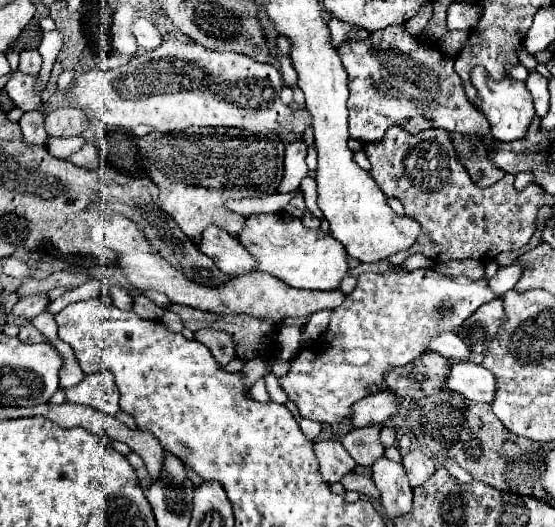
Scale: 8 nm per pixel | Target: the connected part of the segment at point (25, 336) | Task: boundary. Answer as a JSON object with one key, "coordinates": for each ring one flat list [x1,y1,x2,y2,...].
{"coordinates":[[27,324,27,326,21,326,21,330,19,330,19,340,21,340,21,342,27,342,27,344,35,344,35,342,43,342,45,338,41,336,41,332,37,332,35,326]]}

